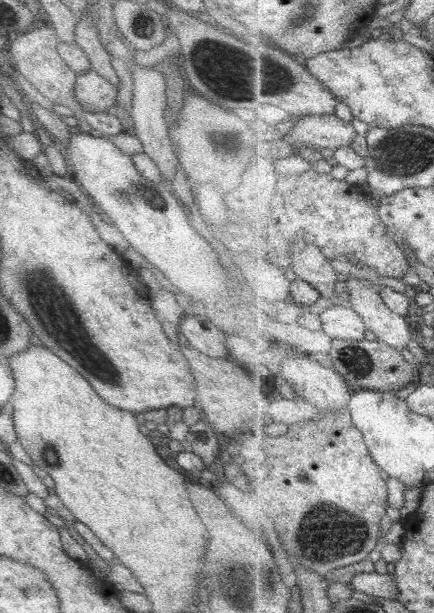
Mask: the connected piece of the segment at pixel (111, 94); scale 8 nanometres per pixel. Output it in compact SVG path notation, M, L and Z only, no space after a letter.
M87 70L76 75L74 97L80 104L79 111L91 114L101 111L112 111L116 103L118 88L108 83L95 71Z

